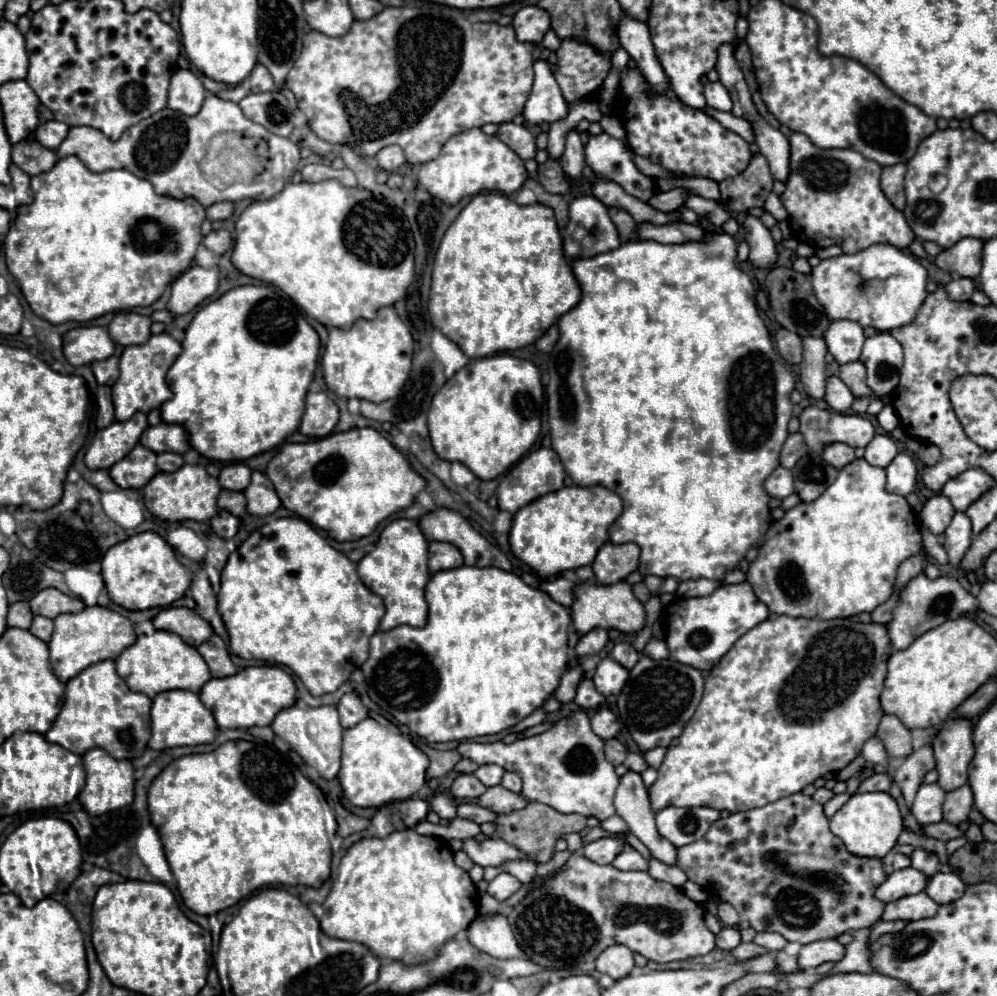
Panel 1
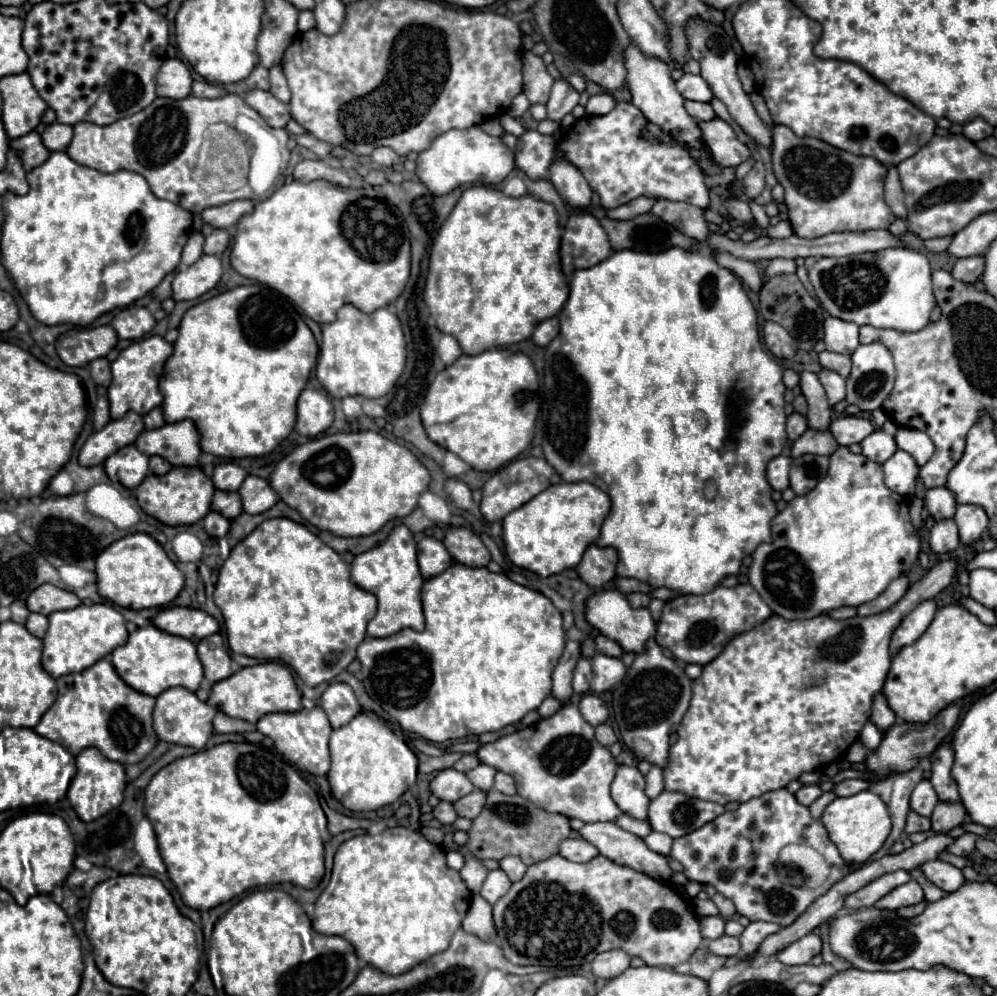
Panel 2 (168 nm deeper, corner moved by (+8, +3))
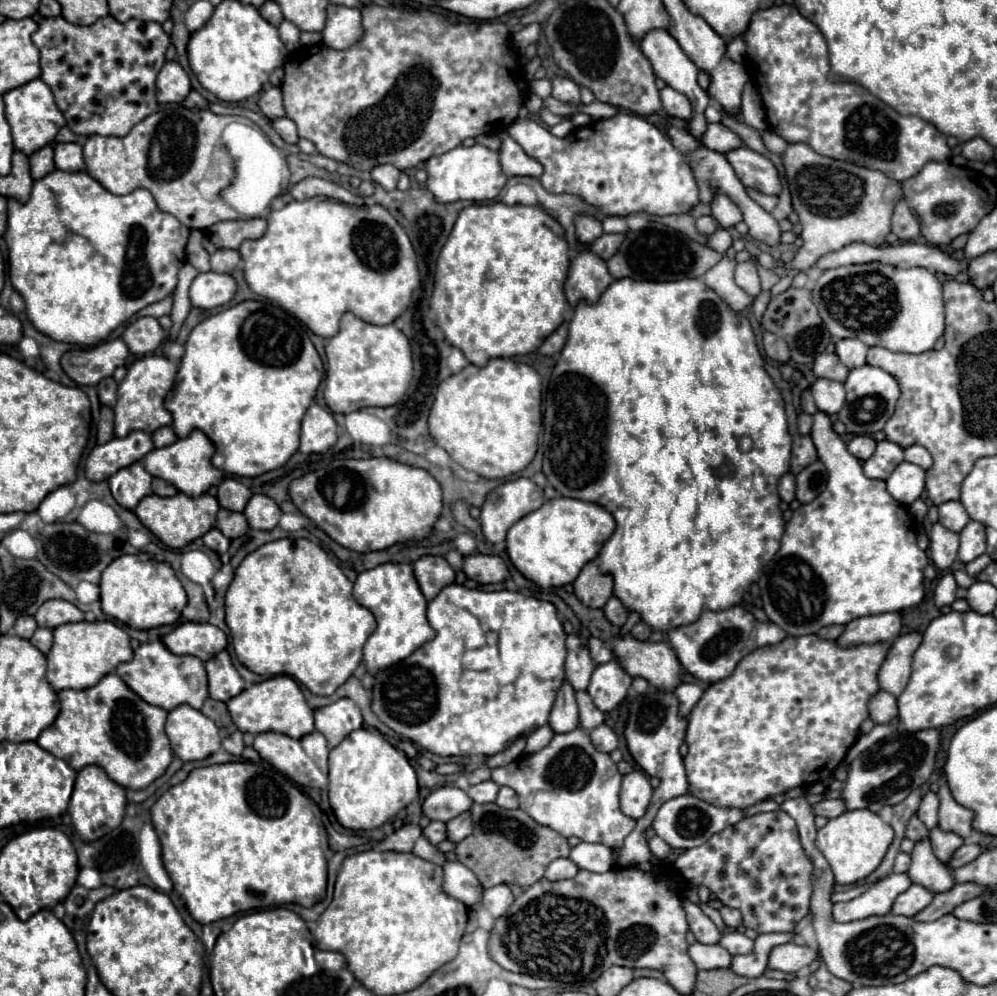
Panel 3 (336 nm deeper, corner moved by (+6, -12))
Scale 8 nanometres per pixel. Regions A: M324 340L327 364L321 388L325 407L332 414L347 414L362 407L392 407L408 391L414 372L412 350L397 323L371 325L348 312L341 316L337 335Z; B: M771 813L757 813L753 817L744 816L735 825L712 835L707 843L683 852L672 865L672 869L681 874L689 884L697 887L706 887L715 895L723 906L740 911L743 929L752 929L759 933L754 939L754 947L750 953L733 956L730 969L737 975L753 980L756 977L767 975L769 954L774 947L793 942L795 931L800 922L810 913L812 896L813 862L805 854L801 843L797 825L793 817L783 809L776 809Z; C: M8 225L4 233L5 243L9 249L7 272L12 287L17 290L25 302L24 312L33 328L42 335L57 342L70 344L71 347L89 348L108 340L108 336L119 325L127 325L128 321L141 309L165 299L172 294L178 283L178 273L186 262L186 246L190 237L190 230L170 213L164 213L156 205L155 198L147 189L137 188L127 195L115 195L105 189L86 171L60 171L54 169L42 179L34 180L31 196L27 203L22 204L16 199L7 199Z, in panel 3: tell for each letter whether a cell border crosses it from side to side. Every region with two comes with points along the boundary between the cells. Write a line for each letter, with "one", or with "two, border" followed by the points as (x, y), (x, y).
A: one
B: two, border (794, 932), (767, 932), (759, 934)
C: one

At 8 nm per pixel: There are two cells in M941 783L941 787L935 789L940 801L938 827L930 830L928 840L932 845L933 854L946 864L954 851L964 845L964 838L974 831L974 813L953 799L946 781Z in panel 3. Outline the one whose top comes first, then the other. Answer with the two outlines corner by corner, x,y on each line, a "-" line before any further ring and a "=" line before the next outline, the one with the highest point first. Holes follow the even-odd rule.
943,780
941,783
941,787
935,789
940,801
938,827
943,831
952,831
966,838
974,831
972,826
974,813
953,799
946,781
=
935,827
930,830
928,840
932,845
933,854
940,859
943,864
949,861
950,856
957,848
964,845
964,837
960,837
952,831
943,831
941,827

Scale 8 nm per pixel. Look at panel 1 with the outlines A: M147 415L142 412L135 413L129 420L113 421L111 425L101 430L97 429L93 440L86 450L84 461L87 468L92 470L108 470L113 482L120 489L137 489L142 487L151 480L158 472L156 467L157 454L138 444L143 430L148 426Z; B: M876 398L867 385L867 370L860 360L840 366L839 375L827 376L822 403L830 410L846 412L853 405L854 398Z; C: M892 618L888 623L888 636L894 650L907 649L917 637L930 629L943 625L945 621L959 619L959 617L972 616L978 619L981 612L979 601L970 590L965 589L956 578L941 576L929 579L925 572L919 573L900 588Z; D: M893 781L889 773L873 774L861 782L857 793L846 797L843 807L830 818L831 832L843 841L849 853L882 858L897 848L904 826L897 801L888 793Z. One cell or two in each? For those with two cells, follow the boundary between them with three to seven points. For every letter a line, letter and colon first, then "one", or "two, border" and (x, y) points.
A: two, border (138, 444), (123, 456), (107, 469)
B: two, border (838, 375), (846, 386), (854, 397)
C: one
D: two, border (858, 792), (873, 791), (887, 792)

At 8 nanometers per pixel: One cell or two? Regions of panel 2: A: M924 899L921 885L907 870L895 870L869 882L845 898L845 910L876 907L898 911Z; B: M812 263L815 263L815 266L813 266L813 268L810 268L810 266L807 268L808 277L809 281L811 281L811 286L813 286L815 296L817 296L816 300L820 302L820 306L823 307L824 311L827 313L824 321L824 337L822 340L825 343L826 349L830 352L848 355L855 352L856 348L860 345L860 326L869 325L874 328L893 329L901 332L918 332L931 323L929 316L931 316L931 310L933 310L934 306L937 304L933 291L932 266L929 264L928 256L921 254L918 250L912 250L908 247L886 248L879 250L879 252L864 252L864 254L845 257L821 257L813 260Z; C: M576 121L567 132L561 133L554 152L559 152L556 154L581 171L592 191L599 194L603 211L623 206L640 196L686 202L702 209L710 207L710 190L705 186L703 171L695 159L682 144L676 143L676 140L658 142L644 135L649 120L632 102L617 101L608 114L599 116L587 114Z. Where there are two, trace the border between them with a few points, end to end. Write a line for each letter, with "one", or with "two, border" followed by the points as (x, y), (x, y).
A: two, border (912, 879), (891, 889), (874, 906)
B: two, border (827, 314), (852, 321), (859, 326)
C: one

